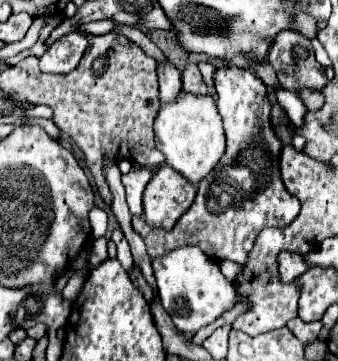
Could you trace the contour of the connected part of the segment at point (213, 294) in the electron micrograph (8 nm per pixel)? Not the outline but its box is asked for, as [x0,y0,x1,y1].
[152,246,236,334]

